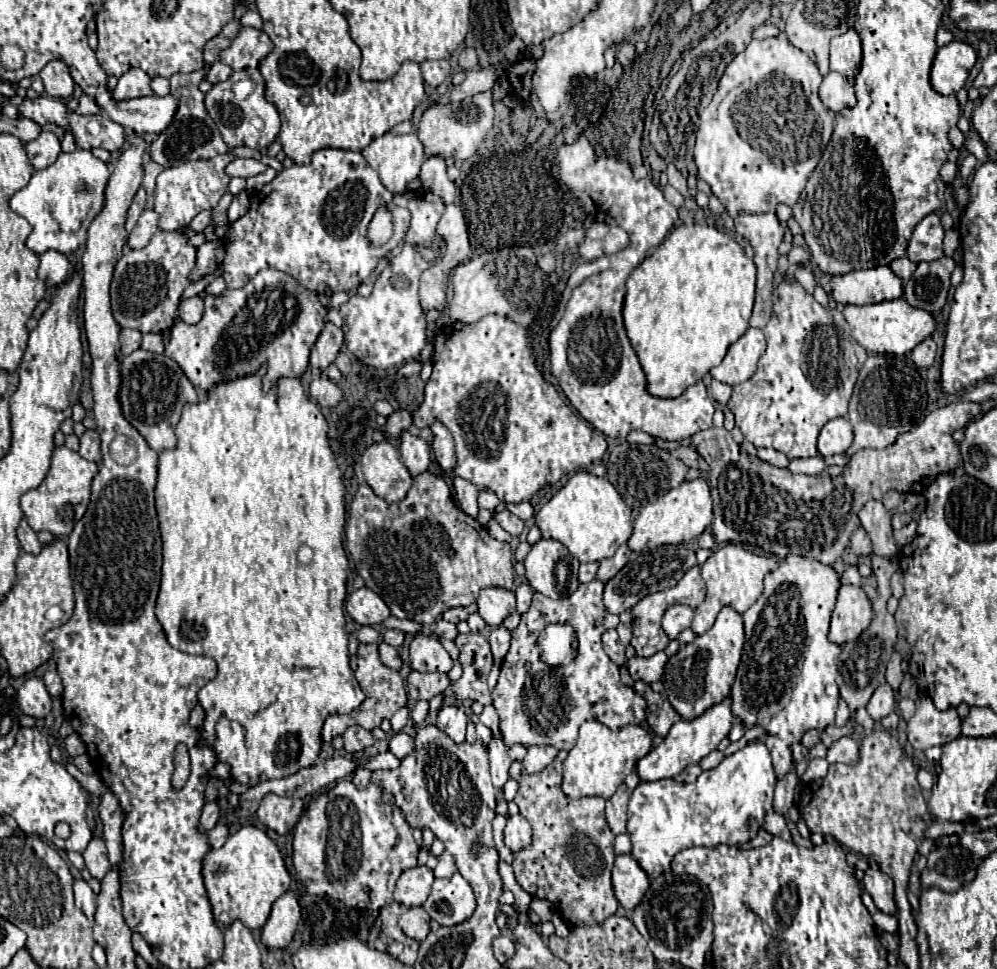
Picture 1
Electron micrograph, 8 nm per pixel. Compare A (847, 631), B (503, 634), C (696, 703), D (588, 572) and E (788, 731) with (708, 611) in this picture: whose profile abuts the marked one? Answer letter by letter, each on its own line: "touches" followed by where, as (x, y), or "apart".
A: apart
B: apart
C: touches (717, 615)
D: apart
E: touches (763, 587)

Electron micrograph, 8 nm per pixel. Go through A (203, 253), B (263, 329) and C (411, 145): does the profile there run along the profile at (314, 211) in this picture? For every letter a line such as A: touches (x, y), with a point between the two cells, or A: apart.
A: touches (223, 250)
B: touches (283, 272)
C: touches (377, 173)

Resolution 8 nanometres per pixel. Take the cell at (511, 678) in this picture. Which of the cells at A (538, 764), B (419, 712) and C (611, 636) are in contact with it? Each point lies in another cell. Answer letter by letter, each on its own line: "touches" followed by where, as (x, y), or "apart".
A: touches (545, 745)
B: apart
C: touches (604, 650)

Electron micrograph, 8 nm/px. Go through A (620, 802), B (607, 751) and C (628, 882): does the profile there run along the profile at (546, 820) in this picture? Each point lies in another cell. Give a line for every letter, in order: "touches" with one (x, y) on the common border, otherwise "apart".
A: touches (606, 820)
B: touches (570, 796)
C: touches (611, 882)

